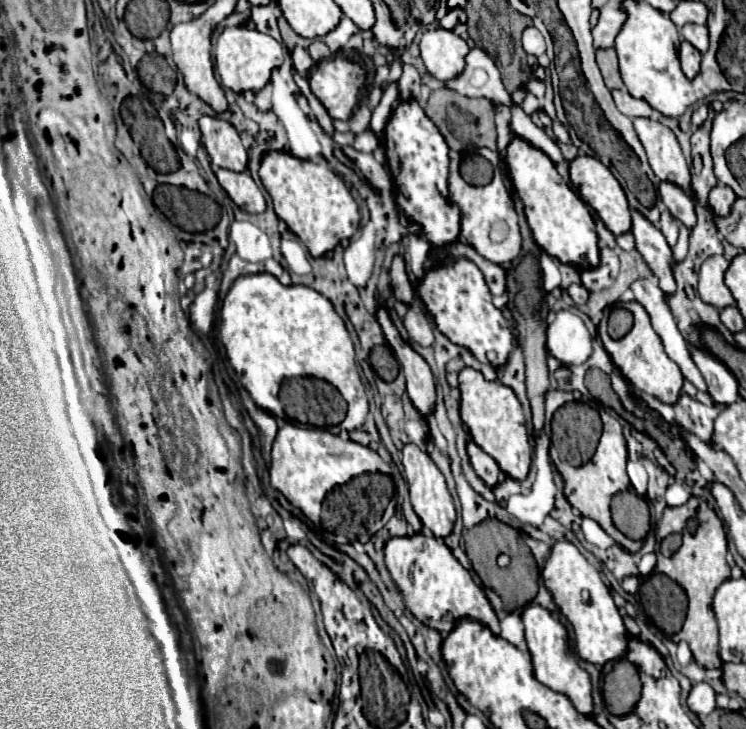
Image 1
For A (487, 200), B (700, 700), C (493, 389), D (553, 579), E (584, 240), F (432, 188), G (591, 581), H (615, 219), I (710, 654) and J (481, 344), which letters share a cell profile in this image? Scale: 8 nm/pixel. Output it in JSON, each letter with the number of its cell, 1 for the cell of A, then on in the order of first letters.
{"A":1,"B":2,"C":3,"D":4,"E":5,"F":6,"G":4,"H":7,"I":8,"J":9}

